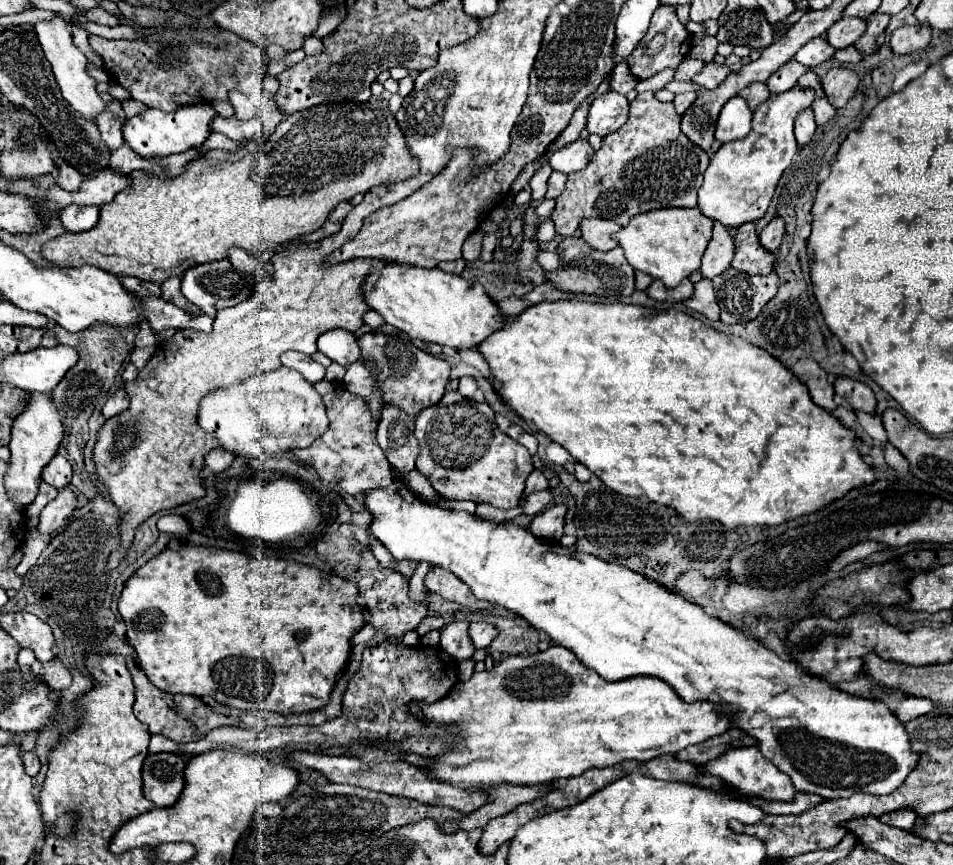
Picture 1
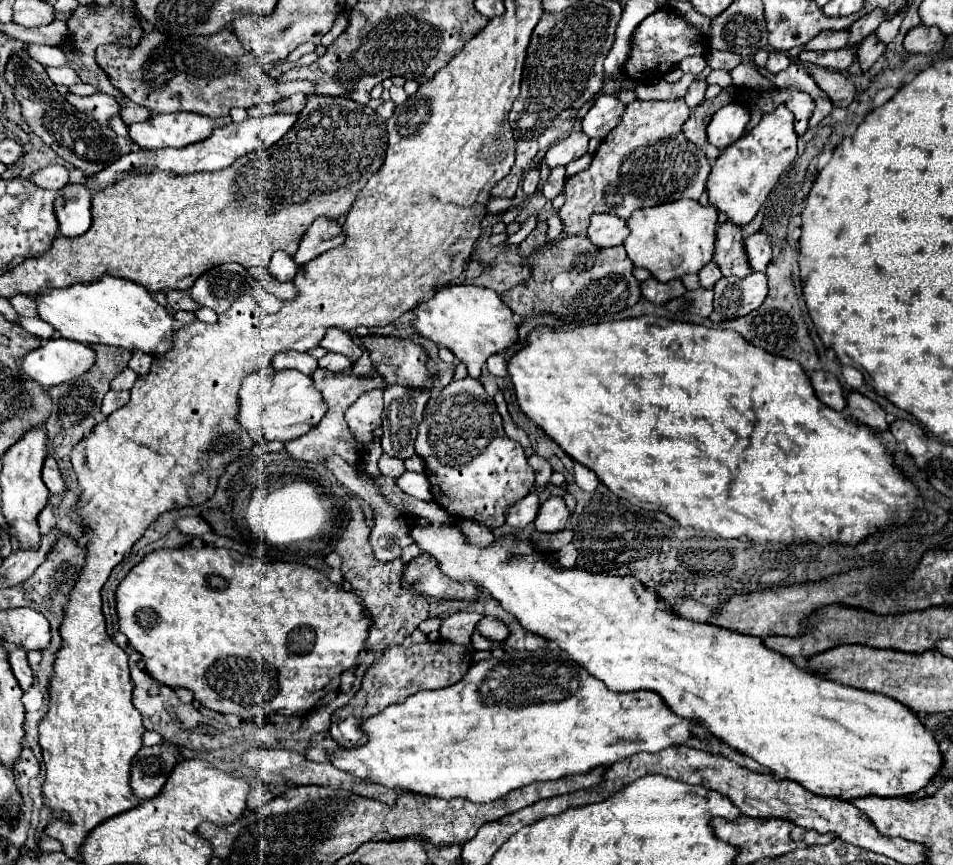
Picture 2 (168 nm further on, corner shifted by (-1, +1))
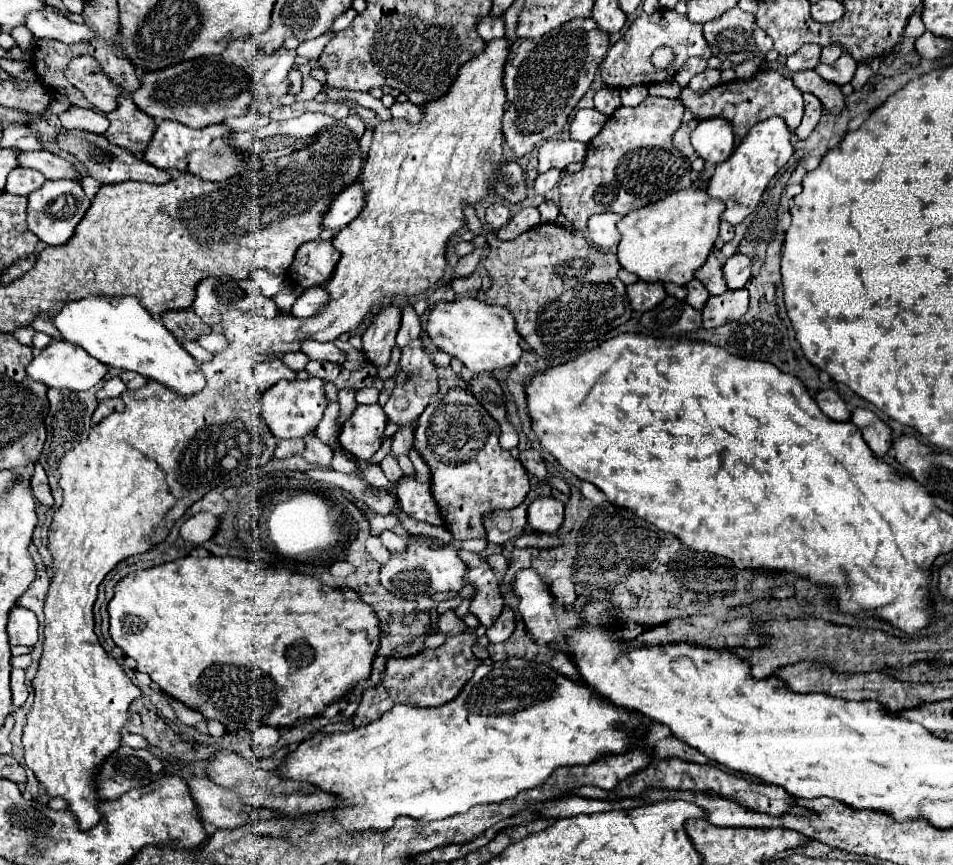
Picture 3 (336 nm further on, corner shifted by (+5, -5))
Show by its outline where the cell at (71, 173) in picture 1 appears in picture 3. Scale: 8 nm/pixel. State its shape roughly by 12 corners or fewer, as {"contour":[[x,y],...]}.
{"contour":[[16,167],[8,175],[6,191],[26,195],[46,179],[40,171]]}

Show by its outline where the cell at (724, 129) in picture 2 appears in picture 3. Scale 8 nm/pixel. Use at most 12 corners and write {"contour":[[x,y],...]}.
{"contour":[[702,119],[692,147],[710,165],[726,161],[734,149],[732,125]]}

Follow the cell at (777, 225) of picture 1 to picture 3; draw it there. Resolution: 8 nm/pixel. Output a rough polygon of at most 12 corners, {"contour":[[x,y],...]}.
{"contour":[[734,253],[724,263],[730,289],[742,289],[752,277],[752,259]]}

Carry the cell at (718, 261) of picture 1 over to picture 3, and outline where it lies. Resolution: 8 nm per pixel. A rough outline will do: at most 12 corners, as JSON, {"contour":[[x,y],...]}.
{"contour":[[696,279],[686,285],[688,297],[696,309],[702,309],[710,297],[708,289]]}

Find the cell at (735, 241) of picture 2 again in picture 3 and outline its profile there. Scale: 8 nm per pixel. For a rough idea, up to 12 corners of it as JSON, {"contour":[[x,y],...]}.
{"contour":[[716,249],[696,271],[712,295],[728,291]]}

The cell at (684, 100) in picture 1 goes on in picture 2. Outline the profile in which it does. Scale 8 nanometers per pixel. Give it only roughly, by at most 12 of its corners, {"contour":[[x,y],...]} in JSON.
{"contour":[[694,81],[684,97],[688,107],[700,105],[706,81]]}

